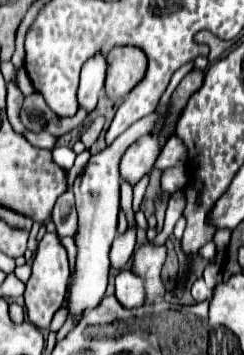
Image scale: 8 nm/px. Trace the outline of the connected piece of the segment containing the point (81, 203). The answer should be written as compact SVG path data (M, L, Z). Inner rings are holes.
M153 112L145 120L135 122L131 128L127 128L113 144L109 144L105 150L93 154L87 162L87 166L81 170L81 174L73 182L73 194L75 194L75 206L79 214L79 230L75 234L77 242L77 272L71 282L71 296L67 300L69 316L75 316L83 310L95 308L105 290L107 290L107 274L109 274L109 248L117 232L117 214L119 214L119 160L123 152L145 134L151 134L159 128L161 112Z

